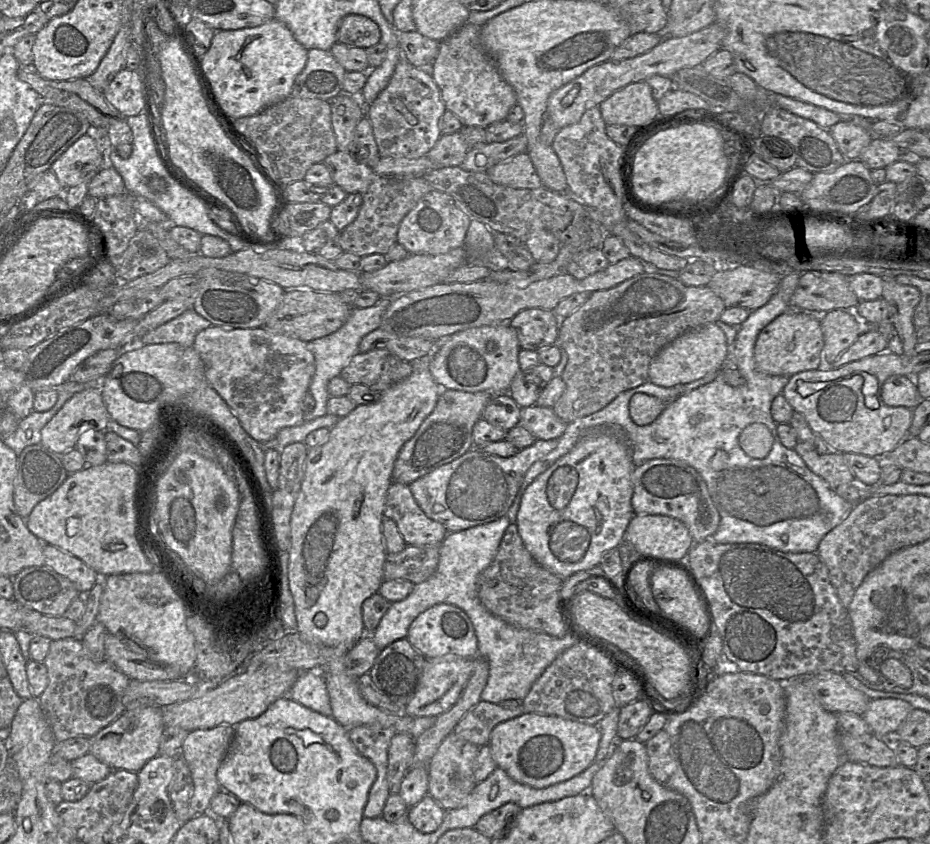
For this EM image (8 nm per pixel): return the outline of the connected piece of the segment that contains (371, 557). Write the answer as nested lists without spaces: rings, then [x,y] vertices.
[[[431,351],[421,358],[411,361],[412,373],[404,380],[394,384],[389,389],[380,392],[379,399],[371,404],[358,405],[347,416],[342,417],[330,429],[329,437],[325,442],[314,448],[309,448],[304,465],[304,478],[301,489],[295,501],[295,505],[291,515],[291,543],[289,549],[289,564],[288,564],[288,579],[289,588],[293,596],[294,610],[297,620],[297,632],[308,642],[330,646],[335,649],[335,658],[328,661],[323,667],[319,668],[319,674],[323,677],[326,684],[327,692],[332,708],[332,717],[346,729],[352,729],[356,726],[365,724],[380,725],[382,727],[394,729],[397,733],[404,733],[411,736],[413,739],[417,738],[424,731],[429,729],[436,720],[435,716],[428,717],[412,717],[403,714],[394,714],[389,711],[383,711],[375,706],[370,705],[361,695],[359,690],[359,679],[350,676],[345,667],[345,656],[354,647],[354,645],[366,635],[366,631],[362,621],[362,604],[363,602],[377,593],[380,585],[383,582],[384,563],[387,557],[387,550],[385,547],[384,535],[382,533],[382,522],[384,518],[384,509],[386,504],[387,492],[392,484],[392,472],[395,461],[403,445],[413,437],[422,422],[434,410],[442,388],[434,380],[430,372],[430,362],[434,352]]]

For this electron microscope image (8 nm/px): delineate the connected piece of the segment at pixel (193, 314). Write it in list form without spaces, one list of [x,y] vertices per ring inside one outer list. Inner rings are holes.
[[[193,308],[165,324],[144,333],[129,347],[143,347],[151,344],[177,343],[192,347],[196,335],[212,324]]]

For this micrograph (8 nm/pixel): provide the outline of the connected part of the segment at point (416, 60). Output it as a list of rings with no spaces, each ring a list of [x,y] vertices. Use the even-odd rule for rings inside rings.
[[[417,31],[399,33],[403,57],[418,69],[430,69],[437,56],[439,42]]]

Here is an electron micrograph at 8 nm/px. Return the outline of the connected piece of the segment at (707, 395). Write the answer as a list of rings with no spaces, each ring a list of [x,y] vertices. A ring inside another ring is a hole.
[[[730,361],[730,362],[728,362],[727,366],[724,369],[721,368],[720,370],[708,373],[706,376],[704,376],[698,380],[692,381],[687,384],[675,385],[673,387],[661,387],[661,386],[657,386],[657,385],[653,384],[650,381],[647,381],[638,387],[635,387],[635,388],[632,388],[630,390],[620,393],[611,403],[609,403],[606,407],[599,410],[598,412],[595,412],[595,413],[585,416],[585,417],[578,418],[578,419],[572,421],[571,423],[569,423],[565,433],[558,439],[557,447],[554,450],[552,450],[551,452],[549,452],[546,456],[544,456],[540,460],[536,461],[527,471],[525,478],[523,480],[523,483],[522,483],[522,485],[514,499],[514,502],[507,512],[506,516],[509,518],[510,522],[516,523],[517,513],[520,508],[522,496],[525,493],[527,487],[539,475],[541,475],[544,471],[546,471],[548,468],[553,466],[560,458],[562,458],[567,453],[569,453],[573,449],[573,447],[578,443],[580,438],[585,434],[585,432],[587,432],[587,431],[610,431],[610,432],[615,433],[615,435],[617,435],[618,437],[620,437],[622,440],[624,440],[627,443],[627,445],[630,448],[632,461],[635,466],[641,465],[642,463],[644,463],[648,460],[653,460],[653,459],[676,459],[676,460],[685,462],[686,464],[688,464],[689,466],[691,466],[695,470],[697,470],[697,472],[704,479],[706,486],[707,486],[707,490],[709,492],[709,495],[710,495],[710,497],[711,497],[711,499],[712,499],[714,505],[716,506],[716,508],[719,512],[719,515],[720,515],[719,527],[718,527],[717,531],[714,533],[714,535],[710,538],[713,541],[715,541],[716,543],[719,543],[719,544],[758,543],[758,544],[763,544],[763,545],[773,547],[775,549],[778,549],[778,550],[781,550],[784,552],[817,553],[817,550],[818,550],[818,547],[819,547],[819,544],[820,544],[822,538],[829,531],[831,531],[836,526],[838,526],[848,516],[848,514],[853,509],[854,504],[852,504],[852,503],[846,501],[845,499],[843,499],[842,497],[840,497],[835,492],[835,490],[833,490],[824,479],[822,479],[820,476],[818,476],[814,472],[812,472],[807,467],[807,465],[802,460],[802,458],[795,452],[794,448],[788,449],[785,446],[783,446],[783,444],[780,442],[780,439],[779,439],[777,431],[776,431],[777,423],[773,420],[773,418],[771,416],[770,409],[771,409],[771,404],[772,404],[773,399],[777,395],[782,394],[782,391],[785,388],[785,386],[787,385],[790,377],[772,376],[772,375],[765,374],[757,369],[755,362],[754,362],[754,366],[753,366],[754,372],[752,372],[753,382],[751,382],[750,384],[745,383],[744,385],[739,386],[739,387],[734,387],[734,386],[728,385],[724,380],[724,373],[727,370],[727,368],[739,368],[739,366],[738,366],[738,363],[735,364],[735,367],[732,366],[731,361]],[[636,393],[648,394],[648,395],[657,397],[663,401],[667,401],[667,405],[666,405],[665,409],[662,411],[662,413],[659,415],[659,417],[649,425],[639,426],[639,425],[635,424],[630,417],[629,402],[630,402],[631,397]],[[753,423],[764,424],[765,426],[767,426],[767,428],[770,430],[770,432],[772,434],[773,445],[772,445],[772,448],[771,448],[769,454],[765,458],[760,458],[760,459],[751,458],[742,450],[742,448],[739,445],[740,433],[742,432],[742,430],[744,428],[746,428],[748,425],[753,424]]]

